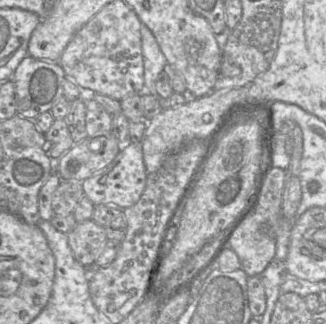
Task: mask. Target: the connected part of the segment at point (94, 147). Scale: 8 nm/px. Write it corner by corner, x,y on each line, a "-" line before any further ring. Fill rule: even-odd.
114,134
98,136
75,143
58,160
57,174
61,179
83,181
101,172
119,153

